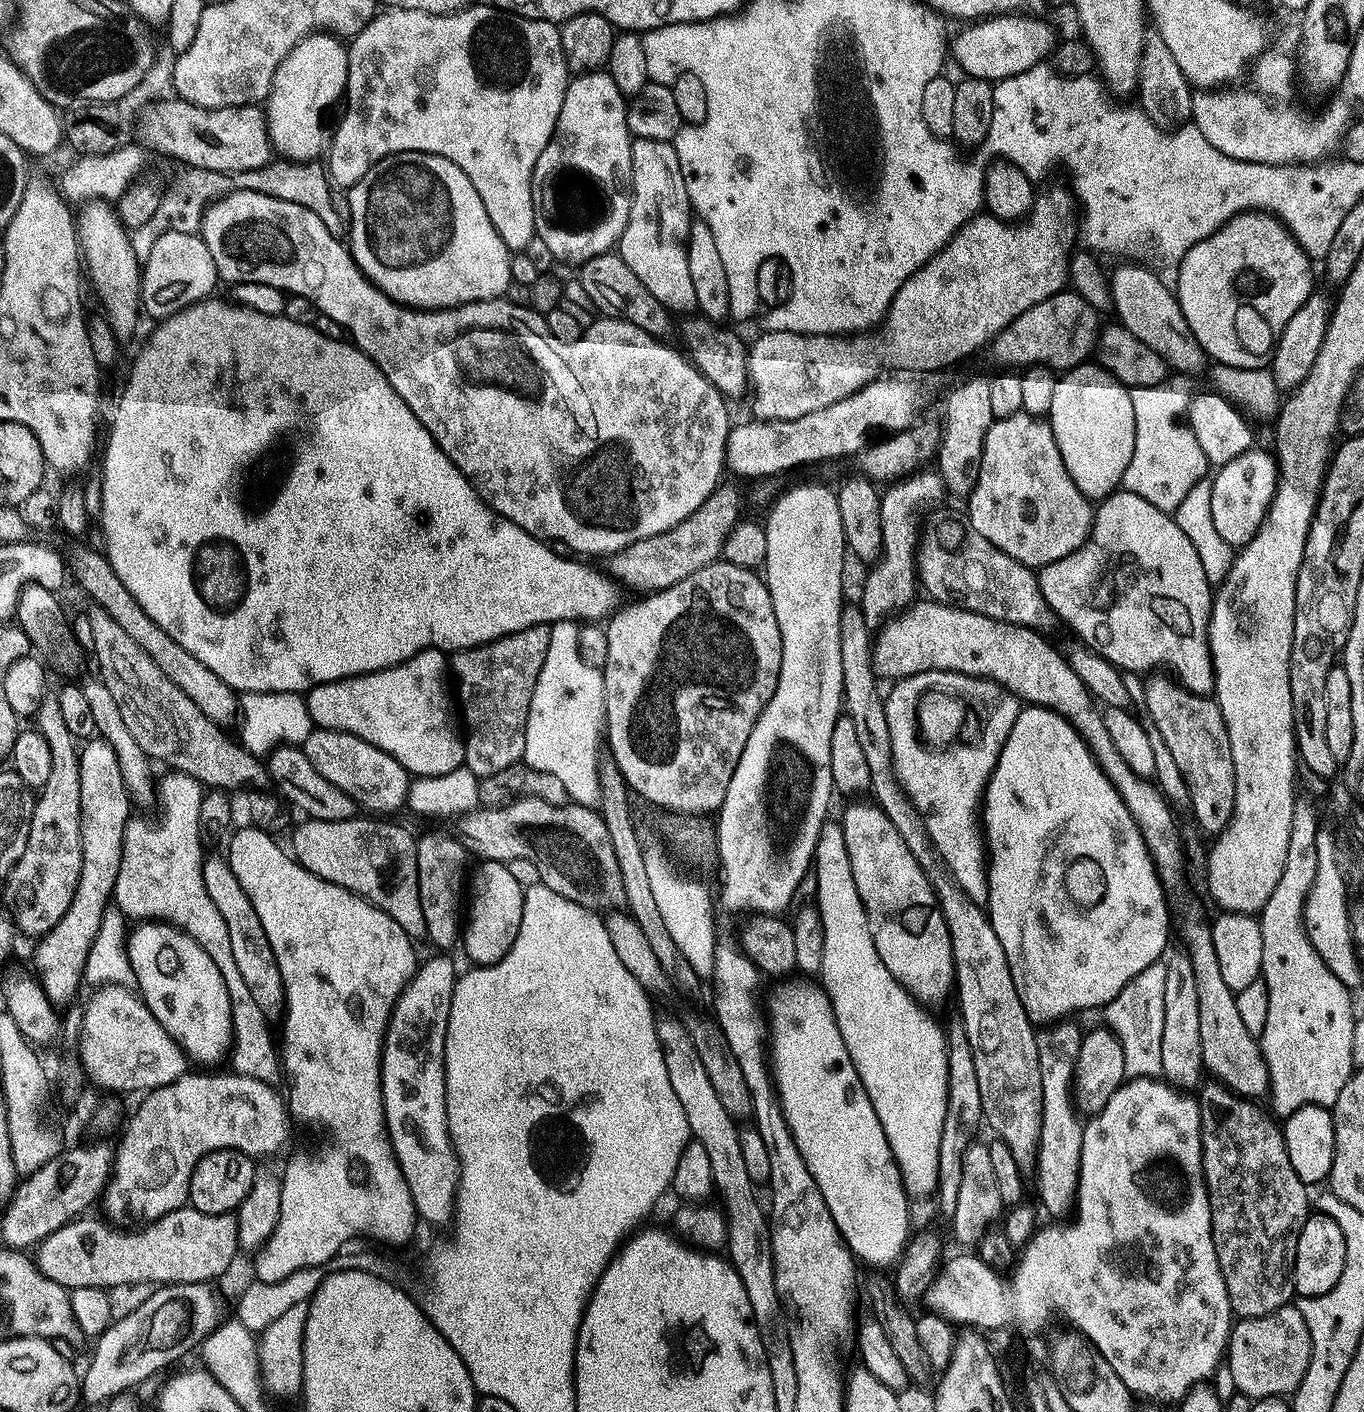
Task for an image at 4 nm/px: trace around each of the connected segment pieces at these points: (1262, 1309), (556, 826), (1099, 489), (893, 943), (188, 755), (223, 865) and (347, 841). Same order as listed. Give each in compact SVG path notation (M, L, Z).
M1219 1082L1211 1083L1205 1083L1199 1089L1198 1099L1202 1170L1210 1198L1214 1250L1218 1254L1218 1266L1224 1275L1233 1313L1240 1318L1267 1316L1289 1303L1294 1296L1292 1271L1298 1234L1310 1215L1309 1189L1302 1178L1294 1174L1294 1166L1290 1166L1290 1154L1286 1154L1281 1125L1256 1105L1259 1103L1236 1095Z
M521 796L506 804L477 807L461 815L455 824L455 835L481 861L530 858L538 866L540 883L578 906L616 910L625 903L622 870L618 870L610 830L595 807L575 802L551 804L542 798Z
M1095 363L1077 364L1057 379L1048 416L1062 462L1070 478L1074 478L1074 486L1093 502L1117 491L1134 454L1136 415L1131 391Z
M869 802L850 805L842 815L842 823L846 834L846 854L850 858L850 870L854 874L854 886L858 890L858 898L862 898L878 958L882 958L886 970L890 970L892 977L921 1005L942 1003L948 995L953 995L956 967L952 961L948 927L928 876L906 846L902 834L898 834L894 822L890 822L879 804Z
M92 606L86 612L90 618L91 639L94 641L91 655L96 656L96 664L100 667L98 673L107 689L110 690L114 702L121 711L122 722L125 723L127 730L134 737L134 742L141 746L143 752L147 754L151 761L156 760L168 765L173 771L182 772L190 775L203 785L211 789L221 789L225 792L233 792L238 788L262 790L265 789L271 780L268 776L267 765L255 754L245 749L241 743L228 738L223 732L223 727L202 713L198 706L162 670L158 670L158 665L154 663L154 658L138 646L138 642L133 642L126 635L126 630L106 614L106 610Z
M223 855L203 857L202 882L205 883L210 901L218 908L223 922L229 931L231 953L237 966L238 980L246 984L257 1006L260 1006L268 1018L279 1013L284 1002L284 984L281 982L280 971L276 966L276 960L268 949L266 934L262 930L262 922L246 894L242 890L242 882L234 874L234 870L228 864Z
M311 818L297 823L291 829L291 855L297 864L301 864L310 874L322 878L331 884L347 888L350 892L369 900L371 904L383 910L387 916L394 918L398 926L410 938L424 936L424 919L422 918L422 902L418 894L418 866L416 865L415 835L411 836L400 824L387 824L384 820L314 820Z

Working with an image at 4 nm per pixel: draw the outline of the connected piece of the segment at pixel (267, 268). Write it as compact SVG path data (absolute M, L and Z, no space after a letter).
M238 188L235 192L223 196L221 200L209 204L204 209L198 234L206 242L206 247L210 249L210 254L214 257L217 277L223 283L225 280L225 285L231 286L242 282L266 282L266 286L274 286L285 294L304 295L314 304L318 312L334 318L334 322L341 324L350 337L351 343L361 348L376 363L378 370L382 370L382 374L386 374L390 386L394 386L394 390L400 395L402 402L406 402L406 406L410 406L410 410L414 410L418 422L422 422L422 426L426 426L426 430L432 435L436 445L452 459L454 466L458 466L462 475L475 486L476 493L483 498L485 504L489 504L494 511L505 516L510 522L522 526L522 530L526 530L531 536L536 536L545 542L555 542L557 545L565 544L566 547L573 548L573 550L568 549L573 553L585 552L588 556L604 558L642 538L650 538L654 534L662 534L666 530L678 526L678 522L682 522L687 516L694 514L694 510L698 510L698 506L702 506L702 502L706 502L708 495L715 492L721 483L720 471L723 473L726 468L724 451L730 427L730 419L728 420L729 401L724 393L716 389L701 372L697 376L692 374L692 380L688 382L688 404L686 404L686 412L682 412L682 424L674 432L676 434L674 442L670 442L668 446L664 444L664 448L670 450L668 454L664 450L662 456L650 456L650 454L646 454L646 450L652 450L652 448L644 448L640 444L638 446L634 444L634 448L632 448L632 444L624 438L618 438L610 444L602 444L602 448L600 446L592 448L592 444L588 440L574 440L574 444L572 444L574 452L570 452L570 490L568 490L568 456L564 458L564 450L560 450L558 442L556 444L540 444L532 436L532 432L534 432L532 424L528 424L522 418L522 410L530 402L542 402L542 398L546 394L546 426L548 426L548 430L550 430L550 426L556 426L558 430L552 428L552 434L556 434L556 436L562 434L562 394L560 394L558 386L554 384L552 376L546 372L546 368L538 362L538 358L520 340L520 334L516 330L506 328L506 326L480 326L484 322L486 300L459 304L457 308L433 308L431 310L417 310L398 304L391 300L385 292L374 287L360 273L360 268L352 260L351 251L346 247L345 241L340 236L330 234L330 230L326 230L326 226L322 226L322 219L318 218L317 214L306 210L306 206L298 206L294 202L282 202L282 198L270 198L270 194L258 194L254 190Z

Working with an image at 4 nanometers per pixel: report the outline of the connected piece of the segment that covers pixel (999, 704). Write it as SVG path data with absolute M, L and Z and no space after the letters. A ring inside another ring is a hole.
M923 672L906 676L902 680L895 681L900 687L900 696L917 696L922 690L922 686L928 686L932 692L948 696L950 700L966 700L966 720L960 720L956 732L946 738L946 740L930 740L928 736L916 736L912 740L912 732L896 732L896 745L892 748L892 765L896 771L896 776L900 780L900 785L904 788L904 793L912 799L912 805L920 811L920 817L924 820L924 828L928 831L928 837L937 850L942 849L944 867L952 873L952 879L959 884L971 900L984 902L988 899L988 874L986 871L986 844L982 839L982 828L978 823L978 813L982 808L982 797L984 788L988 784L990 774L994 770L996 760L1000 752L1004 749L1006 738L1018 718L1022 701L1019 696L1008 691L1003 684L997 684L994 680L985 680L983 676L967 676L961 672ZM963 686L970 689L970 694L966 696L956 696L956 691ZM964 724L968 724L968 736L974 728L992 728L992 736L998 736L1001 742L982 742L980 750L972 750L970 754L956 754L954 756L954 744L958 742L958 748L962 742L968 740L964 736Z

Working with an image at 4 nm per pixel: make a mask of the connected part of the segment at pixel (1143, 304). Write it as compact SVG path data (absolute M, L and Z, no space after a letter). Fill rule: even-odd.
M1124 264L1111 271L1109 285L1115 317L1134 338L1146 343L1173 371L1196 374L1203 370L1208 357L1194 338L1169 285L1167 287L1152 271L1136 264Z

